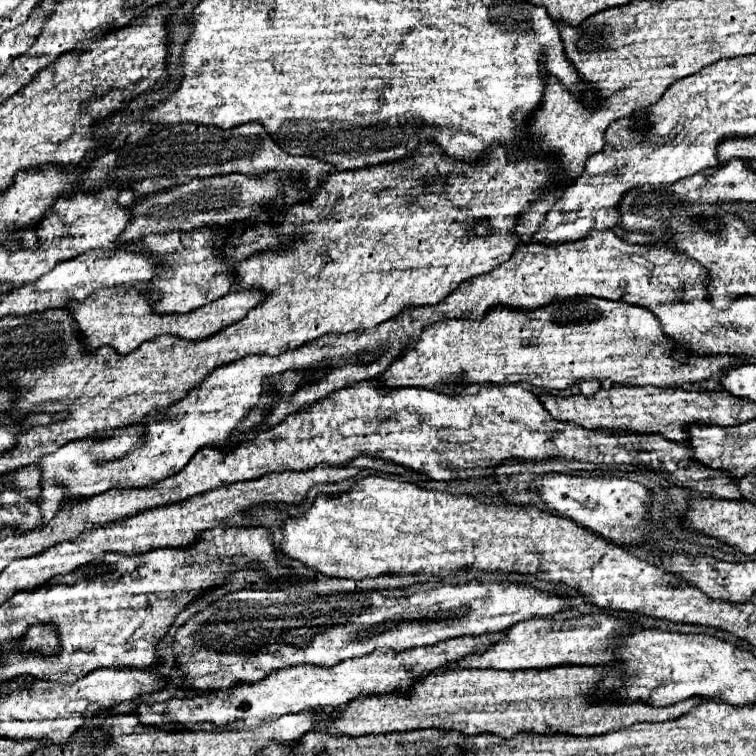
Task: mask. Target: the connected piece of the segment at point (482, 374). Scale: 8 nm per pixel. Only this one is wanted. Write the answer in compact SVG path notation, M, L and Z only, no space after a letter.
M571 297L571 299L561 299L555 301L555 307L551 303L551 307L543 307L539 311L519 311L507 305L495 305L489 309L487 317L481 321L463 321L463 319L447 319L447 321L439 321L435 325L429 325L423 335L411 343L405 345L403 351L391 361L391 365L385 369L385 373L379 375L379 385L385 389L395 389L395 387L423 387L423 389L433 389L445 395L455 395L457 387L467 387L467 385L475 385L475 383L497 383L497 385L509 385L509 383L531 383L535 387L541 389L569 389L573 383L579 381L589 381L589 379L597 379L601 383L613 383L613 385L655 385L655 387L671 387L675 385L687 385L687 383L697 383L697 381L705 381L711 379L711 375L723 373L725 369L733 367L735 361L745 361L745 359L727 359L727 357L697 357L691 353L689 363L679 363L677 359L671 357L671 347L669 347L669 337L661 335L661 327L659 321L655 319L655 315L651 315L651 311L647 311L645 307L635 307L629 303L619 303L619 301L607 301L607 299L599 299L599 297Z

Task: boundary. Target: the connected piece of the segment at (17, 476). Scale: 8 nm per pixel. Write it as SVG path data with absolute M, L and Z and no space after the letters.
M27 465L7 471L3 477L5 477L5 485L15 489L27 501L37 503L41 499L41 469L37 465Z

